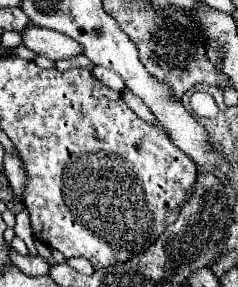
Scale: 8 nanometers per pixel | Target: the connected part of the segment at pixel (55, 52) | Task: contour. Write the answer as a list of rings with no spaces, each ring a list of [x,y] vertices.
[[[34,25],[22,31],[22,45],[32,49],[36,55],[44,55],[52,61],[72,59],[84,53],[80,49],[80,43],[72,41],[68,35],[56,33],[52,29],[40,29]]]

